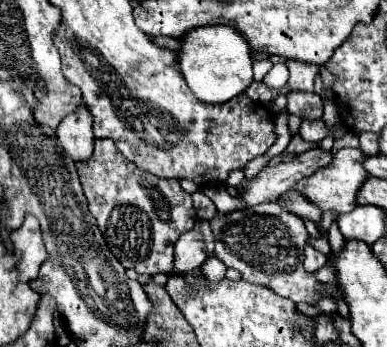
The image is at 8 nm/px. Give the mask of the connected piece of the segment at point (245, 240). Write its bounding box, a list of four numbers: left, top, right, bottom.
[209,203,325,305]

